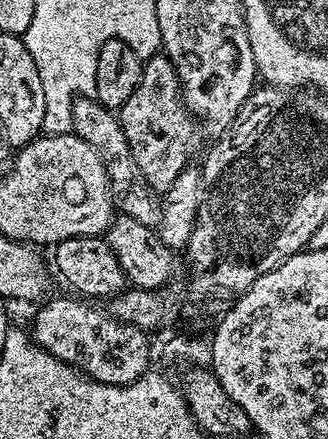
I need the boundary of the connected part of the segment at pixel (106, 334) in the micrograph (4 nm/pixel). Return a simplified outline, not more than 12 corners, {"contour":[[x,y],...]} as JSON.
{"contour":[[41,303],[40,348],[103,384],[149,371],[148,336],[95,303]]}

